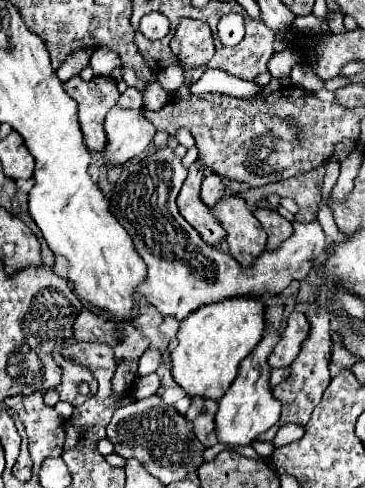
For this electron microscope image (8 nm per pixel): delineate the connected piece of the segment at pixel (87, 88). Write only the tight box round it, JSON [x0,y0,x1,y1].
[64,77,120,151]

